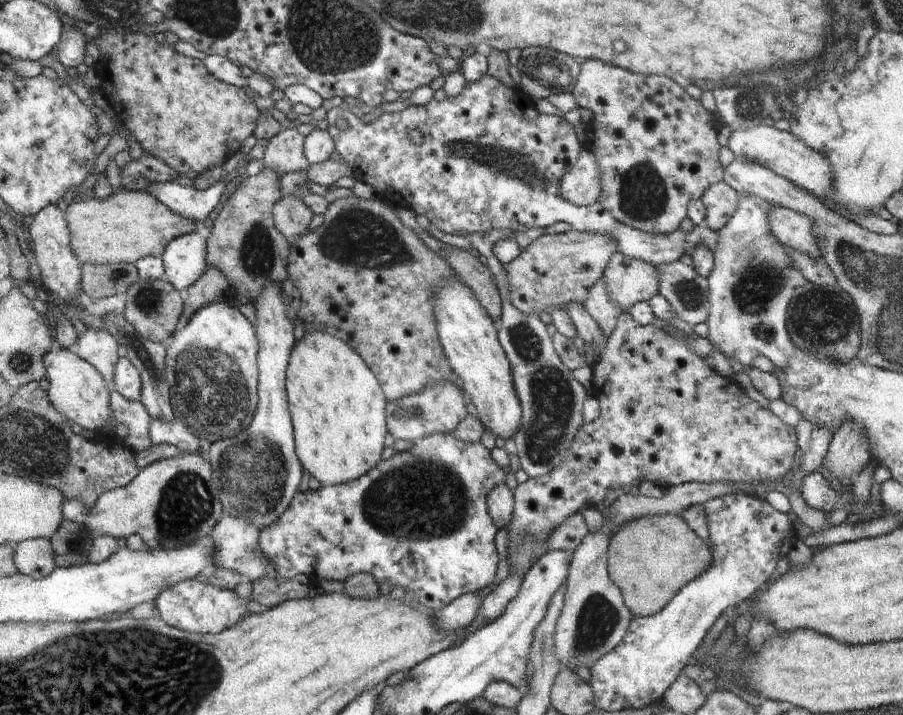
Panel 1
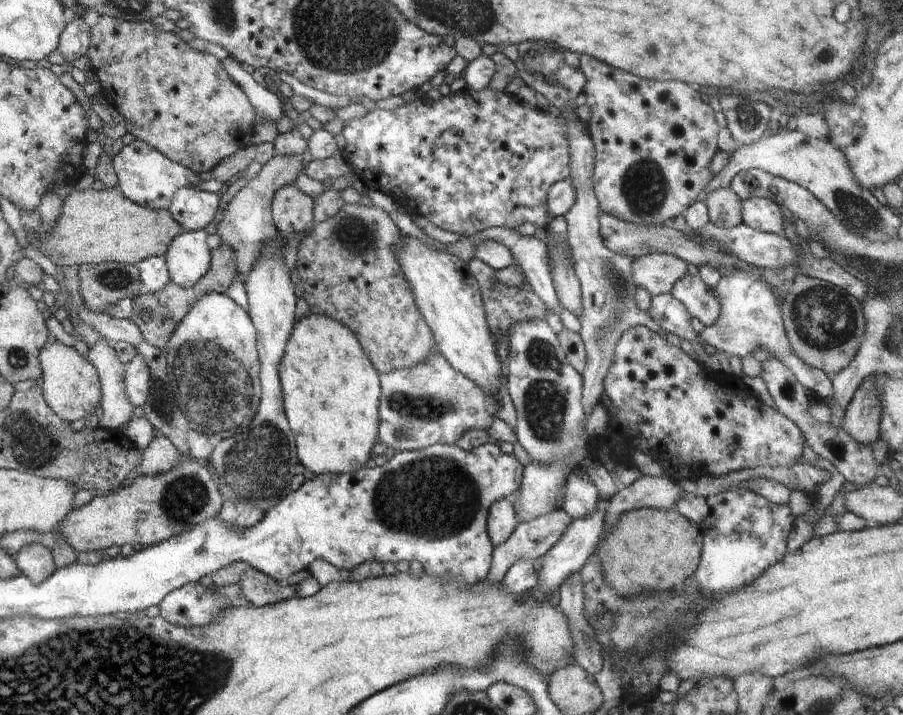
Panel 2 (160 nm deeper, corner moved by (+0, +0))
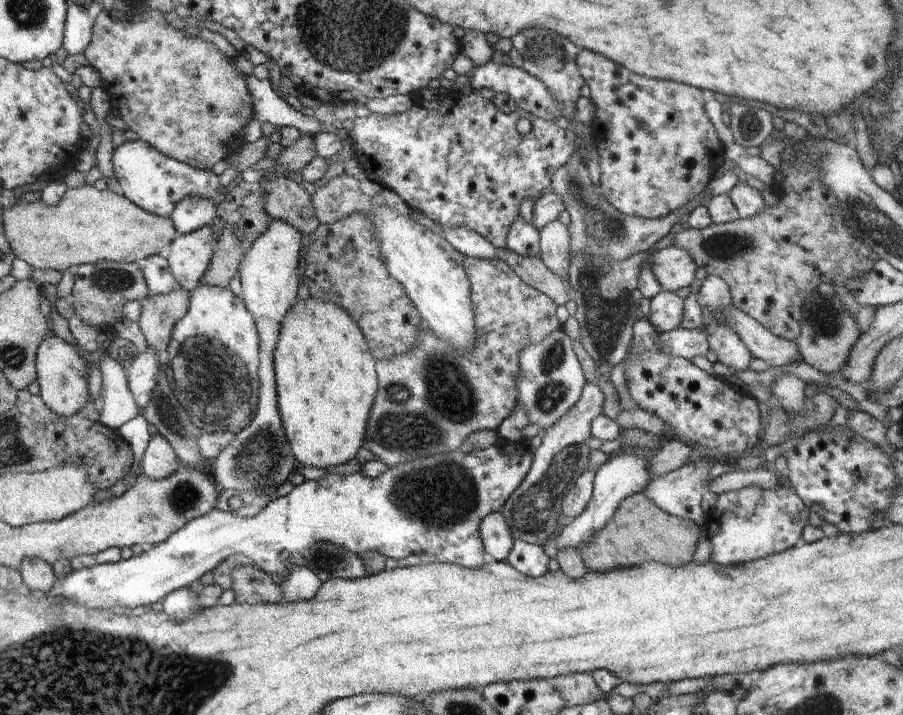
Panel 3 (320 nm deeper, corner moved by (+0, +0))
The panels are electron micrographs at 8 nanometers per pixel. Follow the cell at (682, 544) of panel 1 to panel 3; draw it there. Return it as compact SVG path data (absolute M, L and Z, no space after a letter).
M634 493L620 501L612 518L592 538L579 544L578 552L587 570L595 573L650 561L673 567L684 566L694 558L701 529L693 520L664 512L644 493Z

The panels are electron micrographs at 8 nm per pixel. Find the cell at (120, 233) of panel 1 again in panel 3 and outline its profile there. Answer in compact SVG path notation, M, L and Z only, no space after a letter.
M85 184L80 188L68 189L56 206L48 206L42 199L35 202L15 203L3 212L3 229L16 259L22 259L37 269L52 268L64 272L74 264L85 265L100 261L138 263L149 256L165 253L170 243L178 236L170 217L161 217L141 209L124 195L108 189L99 191Z

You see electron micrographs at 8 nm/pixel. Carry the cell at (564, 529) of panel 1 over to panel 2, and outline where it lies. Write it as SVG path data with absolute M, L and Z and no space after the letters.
M556 509L543 517L535 518L530 522L519 522L506 542L493 548L491 567L486 578L487 583L500 583L510 570L510 567L520 559L532 559L533 562L538 556L543 556L548 552L566 531L566 527L571 525L571 520L567 515L560 516L560 510Z

